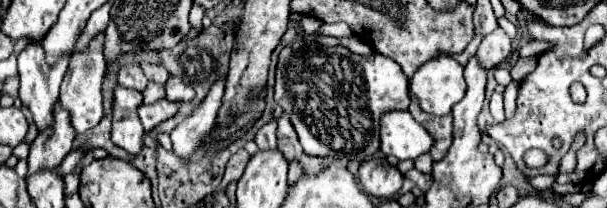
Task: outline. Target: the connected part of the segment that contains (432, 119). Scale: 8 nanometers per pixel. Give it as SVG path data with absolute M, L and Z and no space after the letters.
M412 96L412 102L410 102L410 110L412 118L416 122L420 122L432 136L434 136L434 152L430 152L432 160L438 162L442 160L442 156L446 156L450 144L452 144L452 116L432 116L432 114L426 114L422 112L418 100L414 100Z

